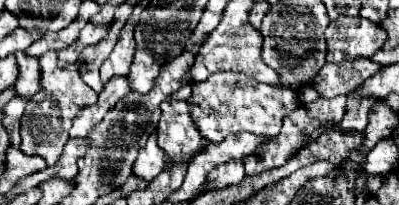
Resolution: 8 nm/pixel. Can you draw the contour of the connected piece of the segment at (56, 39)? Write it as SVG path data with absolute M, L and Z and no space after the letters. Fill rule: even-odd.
M78 17L76 21L72 21L72 23L70 23L68 27L64 27L62 31L58 31L58 33L48 33L48 35L46 35L46 41L48 41L50 49L62 49L62 47L74 43L74 41L78 39L80 29L82 29L86 23L88 23L86 19L80 19L80 17Z

